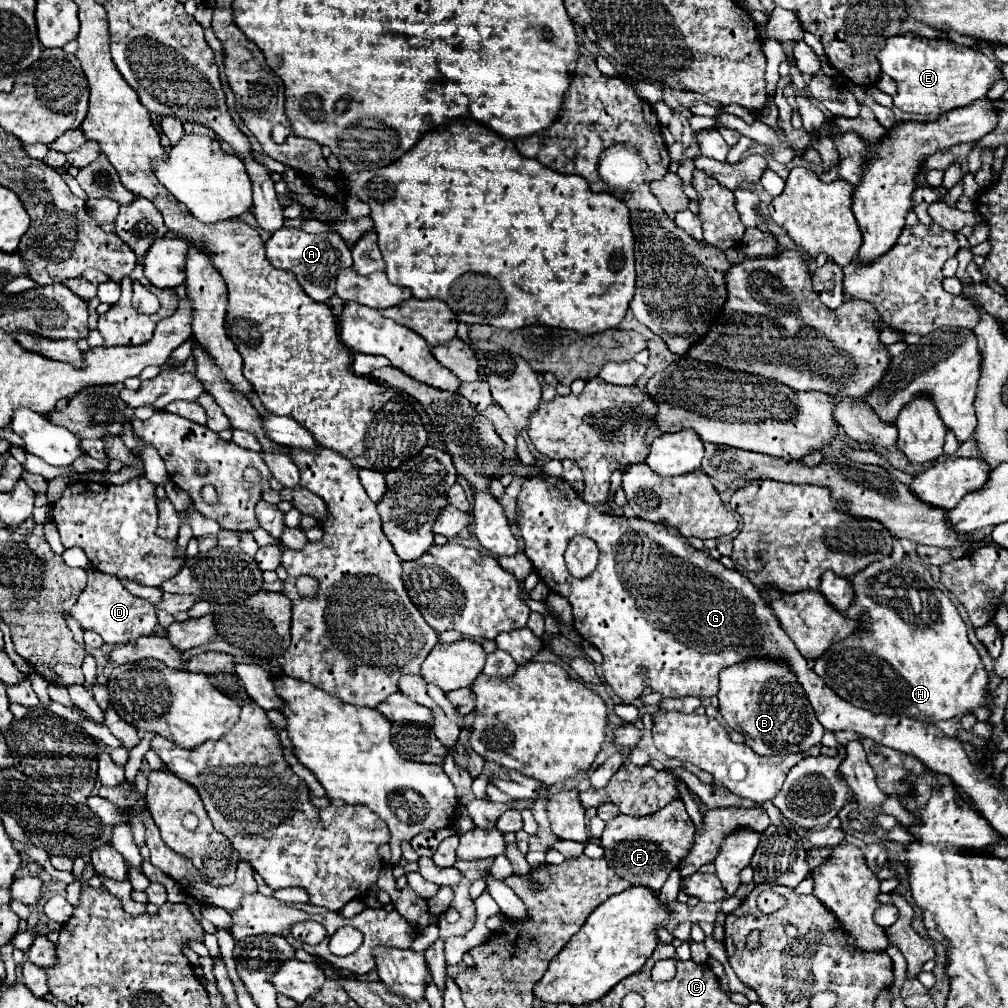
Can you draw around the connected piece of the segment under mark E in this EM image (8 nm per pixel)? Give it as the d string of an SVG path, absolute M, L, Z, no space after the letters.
M917 34L891 36L881 52L877 52L881 72L897 82L897 96L893 104L903 112L941 116L949 110L963 108L975 100L985 98L991 84L1001 78L1001 72L993 60L983 52L967 46L953 44L947 38L927 40Z

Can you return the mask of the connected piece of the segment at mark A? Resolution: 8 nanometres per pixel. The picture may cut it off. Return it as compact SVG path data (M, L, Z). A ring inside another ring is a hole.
M281 228L265 242L265 248L269 262L275 268L293 272L305 294L315 302L327 302L335 294L335 280L339 272L353 264L347 244L335 232L307 234L301 228Z

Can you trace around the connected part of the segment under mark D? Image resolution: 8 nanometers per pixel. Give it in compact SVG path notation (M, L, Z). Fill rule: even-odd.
M89 570L87 588L79 596L77 604L69 612L63 612L63 616L71 616L73 620L77 620L83 630L97 632L111 646L133 642L139 636L149 636L157 628L157 614L151 602L133 596L117 578L105 576L97 570Z

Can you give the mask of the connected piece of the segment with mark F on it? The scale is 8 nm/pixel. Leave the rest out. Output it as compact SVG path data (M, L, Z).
M675 800L651 816L631 818L619 814L617 818L609 820L601 836L601 846L605 850L605 860L609 860L609 866L617 872L617 876L629 880L633 886L659 890L671 870L677 868L677 860L689 852L689 840L693 840L693 832L695 826L685 812L683 800Z

